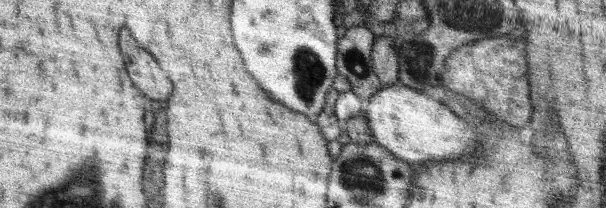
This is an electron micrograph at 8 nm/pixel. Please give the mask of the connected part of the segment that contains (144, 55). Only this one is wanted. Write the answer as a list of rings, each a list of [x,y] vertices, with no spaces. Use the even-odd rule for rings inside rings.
[[[128,30],[120,32],[120,50],[126,62],[126,70],[136,88],[152,100],[168,98],[168,94],[172,92],[170,78],[162,72],[156,60],[136,44]]]

